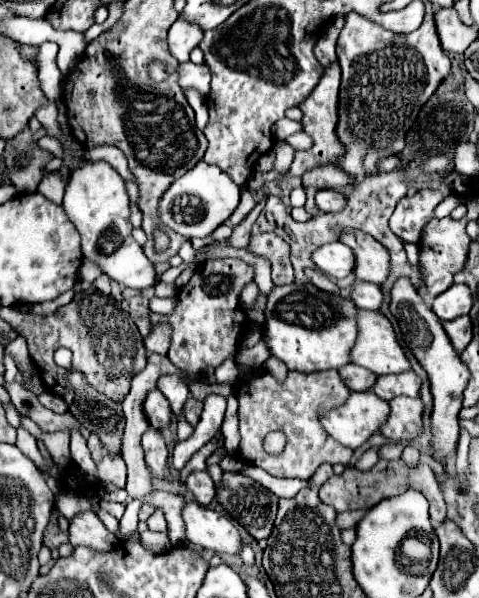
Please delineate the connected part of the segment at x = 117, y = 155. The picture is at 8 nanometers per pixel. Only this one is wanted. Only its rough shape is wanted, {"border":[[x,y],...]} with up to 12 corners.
{"border":[[110,145],[84,151],[84,159],[110,163],[126,181],[136,183],[124,153]]}

